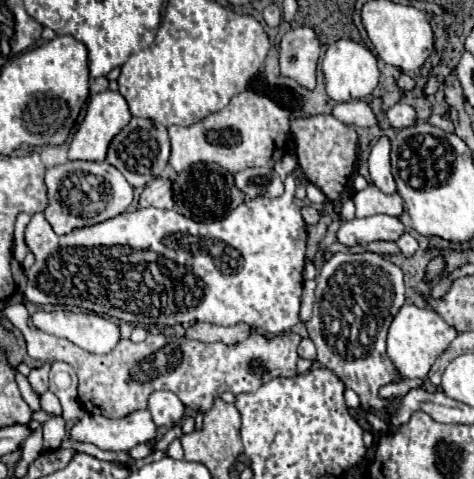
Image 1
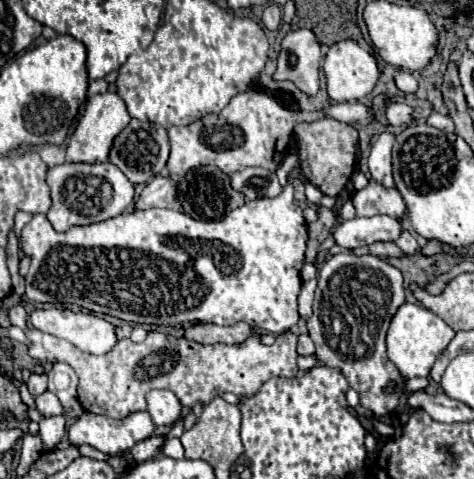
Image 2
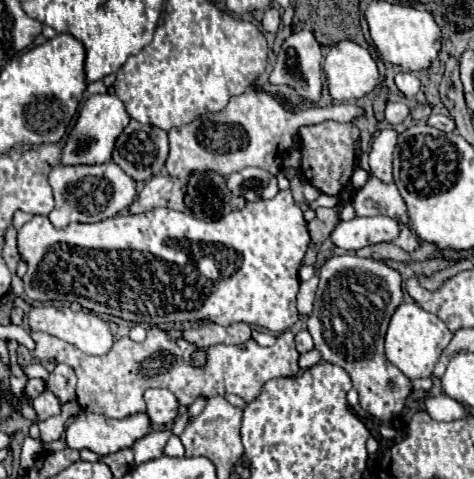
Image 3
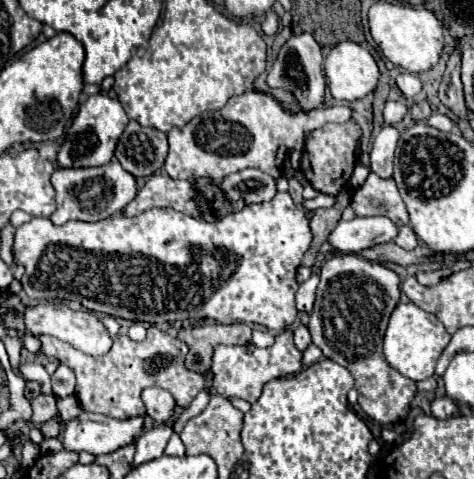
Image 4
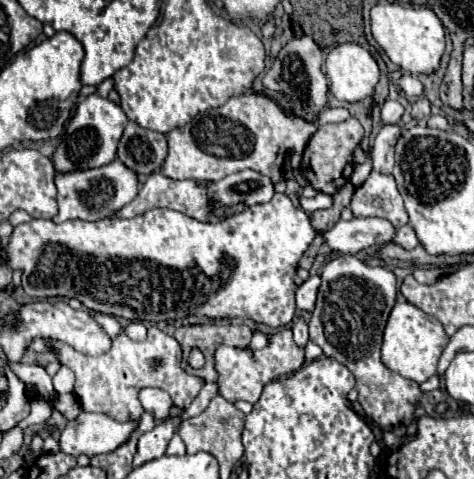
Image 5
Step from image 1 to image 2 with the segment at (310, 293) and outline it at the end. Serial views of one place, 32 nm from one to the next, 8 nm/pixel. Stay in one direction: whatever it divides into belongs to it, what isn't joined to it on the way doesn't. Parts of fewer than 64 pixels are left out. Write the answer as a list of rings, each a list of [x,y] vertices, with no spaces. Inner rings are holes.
[[[312,278],[308,282],[302,284],[302,290],[300,290],[300,296],[298,296],[298,312],[302,318],[308,318],[312,316],[312,300],[314,300],[314,290],[316,290],[316,284],[318,280]]]

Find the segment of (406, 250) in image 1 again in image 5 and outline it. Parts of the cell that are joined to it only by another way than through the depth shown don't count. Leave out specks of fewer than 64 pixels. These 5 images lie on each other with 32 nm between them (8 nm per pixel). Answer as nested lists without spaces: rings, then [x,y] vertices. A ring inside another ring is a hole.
[[[410,224],[400,226],[400,228],[396,230],[394,242],[400,244],[402,248],[406,248],[406,250],[412,250],[412,248],[416,248],[416,246],[420,244],[420,242],[418,242],[418,236],[416,236],[416,232],[414,232],[414,228],[412,228]]]

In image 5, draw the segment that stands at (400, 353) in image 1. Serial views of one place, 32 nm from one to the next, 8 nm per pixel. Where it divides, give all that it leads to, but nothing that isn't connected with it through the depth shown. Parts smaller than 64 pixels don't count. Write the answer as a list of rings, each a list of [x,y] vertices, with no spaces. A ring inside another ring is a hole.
[[[396,302],[384,328],[382,362],[388,370],[420,384],[436,374],[438,358],[446,344],[448,344],[448,334],[434,316],[424,314],[422,310],[418,310],[408,302]]]

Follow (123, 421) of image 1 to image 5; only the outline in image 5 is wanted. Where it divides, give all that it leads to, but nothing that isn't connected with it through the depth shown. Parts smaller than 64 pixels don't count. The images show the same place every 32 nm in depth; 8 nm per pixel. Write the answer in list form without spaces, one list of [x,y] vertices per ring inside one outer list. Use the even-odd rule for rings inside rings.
[[[80,412],[74,420],[66,424],[66,428],[60,432],[58,444],[60,450],[78,458],[82,454],[96,456],[116,450],[128,436],[132,434],[132,428],[136,428],[136,422],[120,424],[104,414],[92,414],[92,412]]]

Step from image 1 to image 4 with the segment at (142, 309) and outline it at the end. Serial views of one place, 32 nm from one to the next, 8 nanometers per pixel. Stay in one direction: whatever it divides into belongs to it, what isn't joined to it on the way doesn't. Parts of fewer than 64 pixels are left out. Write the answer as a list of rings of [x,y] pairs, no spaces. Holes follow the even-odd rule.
[[[278,192],[270,202],[262,202],[262,204],[250,204],[244,206],[244,210],[240,212],[232,212],[228,216],[224,216],[218,222],[206,222],[206,220],[196,220],[192,216],[186,216],[182,212],[170,210],[170,208],[152,208],[148,212],[142,212],[134,218],[126,218],[122,214],[114,214],[106,220],[100,222],[66,222],[62,226],[54,226],[48,218],[32,218],[30,222],[22,224],[16,228],[14,234],[14,244],[12,244],[12,254],[14,254],[14,264],[20,264],[26,268],[26,274],[22,276],[22,288],[30,298],[36,300],[78,300],[84,308],[92,310],[92,312],[100,312],[100,314],[108,314],[108,316],[120,316],[126,320],[138,320],[138,322],[176,322],[176,320],[188,320],[188,318],[210,318],[218,324],[232,324],[232,322],[254,322],[254,324],[262,324],[270,330],[284,330],[288,326],[292,326],[292,322],[296,320],[296,304],[294,304],[294,294],[298,290],[298,282],[296,282],[296,270],[300,266],[300,260],[304,256],[304,252],[308,250],[312,242],[312,230],[310,230],[310,220],[306,216],[306,212],[300,206],[294,206],[292,198],[288,192]]]

